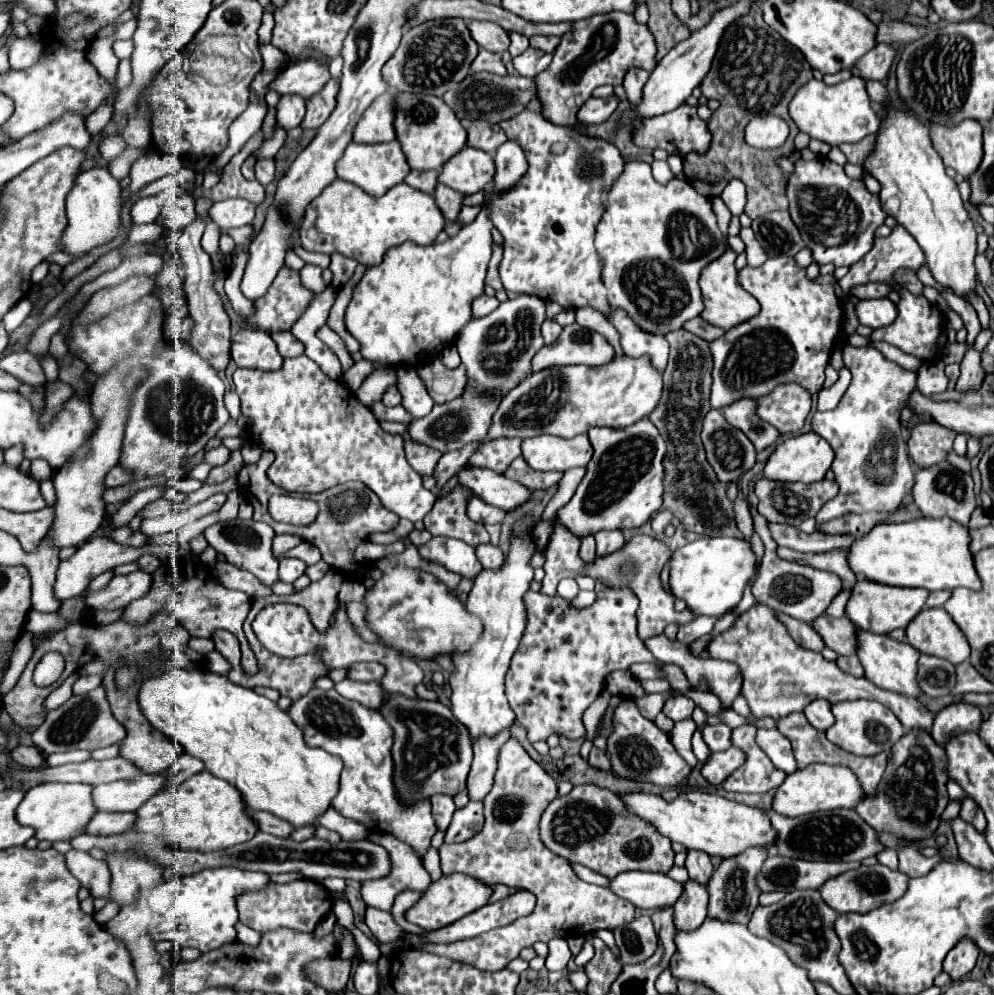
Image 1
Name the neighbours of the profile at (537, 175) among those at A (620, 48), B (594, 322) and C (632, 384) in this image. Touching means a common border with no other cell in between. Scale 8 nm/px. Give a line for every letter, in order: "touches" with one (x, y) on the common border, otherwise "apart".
A: touches (558, 124)
B: touches (607, 323)
C: touches (643, 356)

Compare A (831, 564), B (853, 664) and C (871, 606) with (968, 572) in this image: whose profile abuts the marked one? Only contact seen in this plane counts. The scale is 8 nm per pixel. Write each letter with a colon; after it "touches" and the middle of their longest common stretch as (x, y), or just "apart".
A: touches (850, 567)
B: apart
C: touches (894, 585)

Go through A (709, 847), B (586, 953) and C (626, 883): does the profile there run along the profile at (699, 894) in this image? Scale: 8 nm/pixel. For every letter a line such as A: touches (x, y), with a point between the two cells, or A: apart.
A: apart
B: apart
C: touches (680, 895)

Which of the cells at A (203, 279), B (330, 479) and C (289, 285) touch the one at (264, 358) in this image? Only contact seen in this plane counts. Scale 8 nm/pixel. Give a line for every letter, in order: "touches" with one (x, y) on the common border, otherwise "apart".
A: touches (230, 349)
B: touches (262, 369)
C: touches (259, 327)

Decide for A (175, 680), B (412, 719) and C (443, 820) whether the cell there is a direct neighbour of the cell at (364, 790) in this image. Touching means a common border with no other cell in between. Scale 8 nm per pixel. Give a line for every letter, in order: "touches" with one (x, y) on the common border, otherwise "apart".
A: touches (320, 748)
B: touches (393, 763)
C: touches (432, 815)

